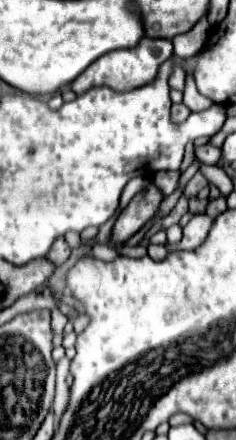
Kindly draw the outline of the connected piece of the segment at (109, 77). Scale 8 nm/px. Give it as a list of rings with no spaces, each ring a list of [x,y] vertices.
[[[142,38],[140,46],[136,48],[128,48],[128,50],[114,50],[108,52],[104,56],[100,56],[96,62],[92,62],[92,66],[88,66],[88,70],[84,70],[84,74],[80,74],[74,82],[72,82],[72,90],[76,94],[82,94],[88,88],[94,86],[110,86],[116,92],[126,92],[126,90],[134,90],[140,86],[150,84],[152,80],[156,80],[160,66],[170,60],[174,54],[172,42],[170,40],[152,40],[152,38]]]

